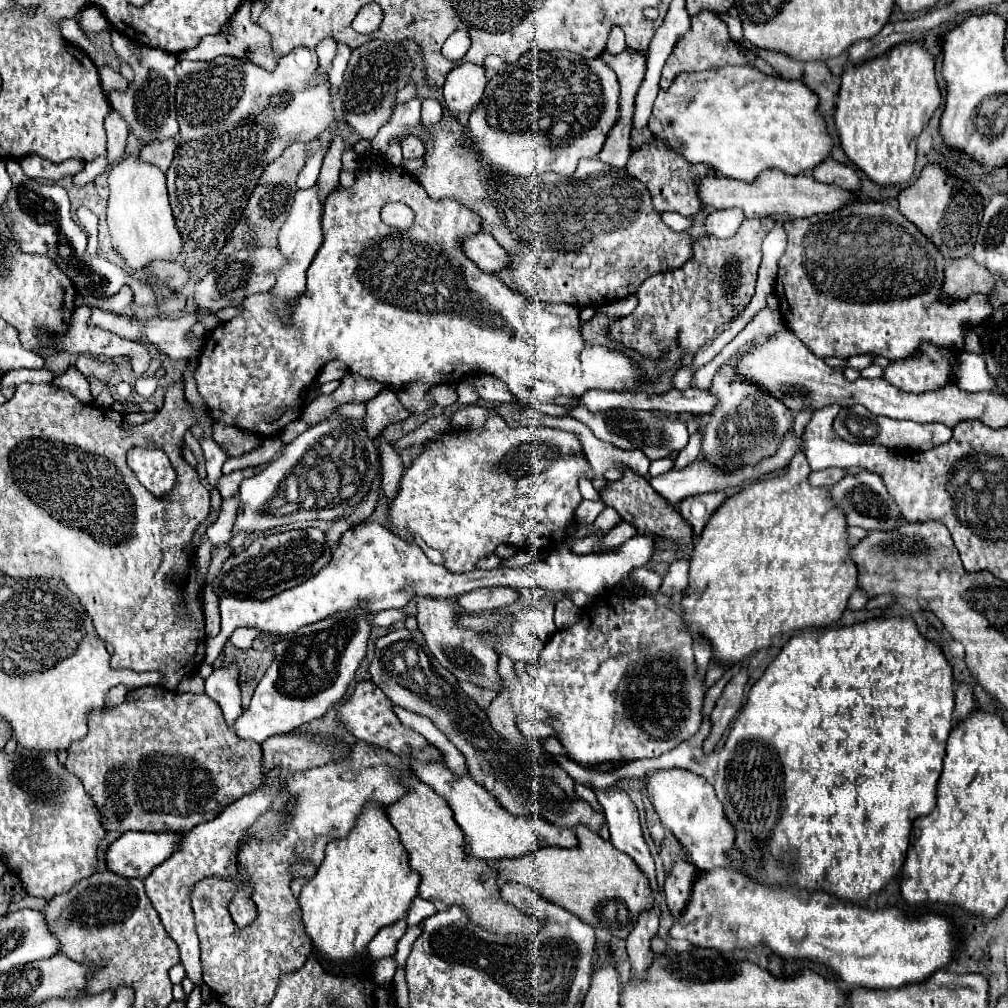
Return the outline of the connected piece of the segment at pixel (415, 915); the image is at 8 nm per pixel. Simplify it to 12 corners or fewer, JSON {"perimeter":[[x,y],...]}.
{"perimeter":[[415,896],[407,924],[423,922],[437,910],[429,900]]}

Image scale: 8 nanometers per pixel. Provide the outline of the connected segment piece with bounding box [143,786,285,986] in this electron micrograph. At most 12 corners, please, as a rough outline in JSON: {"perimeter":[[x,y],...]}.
{"perimeter":[[267,786],[183,834],[143,880],[181,964],[201,984],[189,892],[235,878],[237,842],[273,838],[283,798]]}

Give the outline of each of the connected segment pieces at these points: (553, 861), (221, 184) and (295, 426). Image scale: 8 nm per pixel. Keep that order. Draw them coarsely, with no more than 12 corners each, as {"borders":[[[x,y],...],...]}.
{"borders":[[[587,826],[575,848],[499,860],[537,890],[625,938],[653,894],[637,864]],[[317,54],[183,60],[167,172],[213,268],[265,166],[329,128]],[[301,420],[287,424],[281,440],[289,444],[299,432],[305,432],[309,424]]]}

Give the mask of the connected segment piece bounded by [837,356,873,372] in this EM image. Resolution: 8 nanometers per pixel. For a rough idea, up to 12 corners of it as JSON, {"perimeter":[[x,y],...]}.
{"perimeter":[[853,356],[845,366],[837,368],[843,372],[845,368],[863,370],[871,364],[873,356]]}

